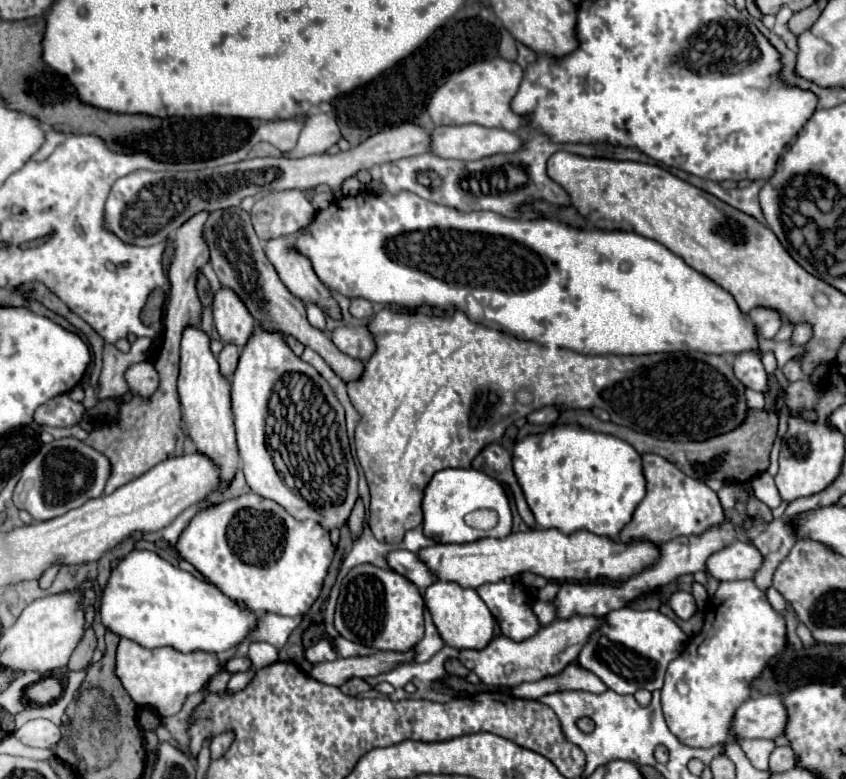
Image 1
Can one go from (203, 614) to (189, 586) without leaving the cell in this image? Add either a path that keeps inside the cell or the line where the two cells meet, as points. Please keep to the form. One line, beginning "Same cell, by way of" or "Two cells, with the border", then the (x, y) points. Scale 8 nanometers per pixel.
Same cell, by way of (190, 603)

